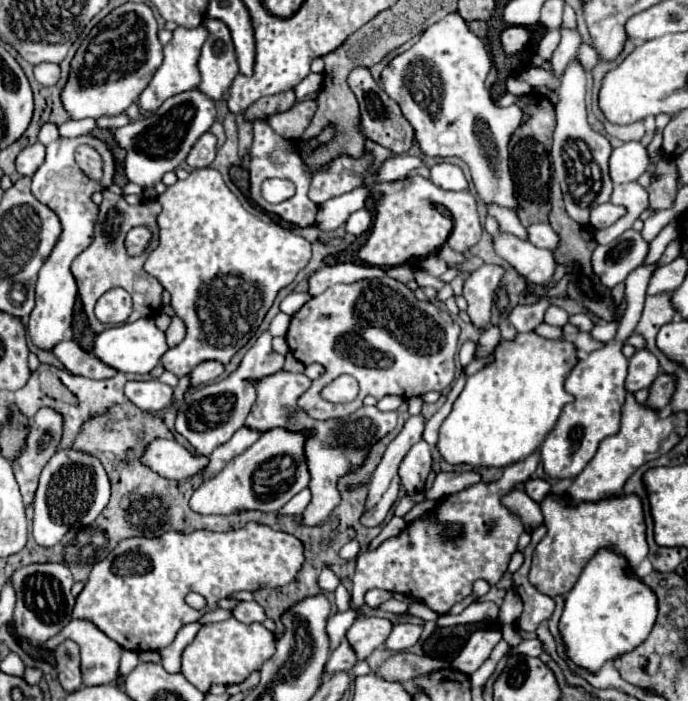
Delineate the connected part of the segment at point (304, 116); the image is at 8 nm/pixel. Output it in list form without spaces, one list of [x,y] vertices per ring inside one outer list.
[[[311,98],[311,106],[293,106],[283,114],[273,114],[271,118],[267,118],[267,122],[279,136],[295,140],[309,126],[315,110],[317,110],[317,100]]]

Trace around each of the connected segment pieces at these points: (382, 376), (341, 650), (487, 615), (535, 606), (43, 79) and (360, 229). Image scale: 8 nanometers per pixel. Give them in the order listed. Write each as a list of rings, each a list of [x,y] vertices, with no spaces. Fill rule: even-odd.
[[[385,276],[375,280],[359,280],[355,284],[337,284],[327,288],[323,294],[311,298],[293,318],[287,332],[287,344],[291,354],[309,364],[321,364],[325,372],[313,380],[307,392],[299,398],[299,408],[305,410],[311,418],[327,420],[327,418],[345,418],[361,408],[365,396],[373,396],[381,400],[383,396],[395,394],[403,400],[413,396],[423,396],[431,390],[445,390],[453,382],[455,374],[455,352],[457,352],[457,338],[459,338],[459,324],[447,314],[447,310],[439,308],[437,304],[425,300],[417,300],[415,294],[401,282]],[[339,374],[351,374],[359,382],[359,396],[349,404],[331,404],[325,402],[319,392],[325,384],[329,384]]]
[[[343,640],[343,642],[333,650],[333,654],[329,656],[329,660],[327,660],[327,664],[325,664],[325,672],[335,674],[335,672],[341,672],[341,670],[351,670],[355,664],[357,664],[355,650],[351,650],[351,644],[349,644],[347,640]]]
[[[477,602],[471,604],[465,612],[459,616],[445,614],[439,618],[439,626],[453,626],[453,624],[467,624],[467,622],[477,622],[477,620],[495,620],[497,618],[497,606],[493,602]]]
[[[539,526],[537,530],[531,532],[531,544],[525,548],[523,556],[525,562],[523,566],[513,574],[513,590],[521,596],[523,600],[523,614],[517,620],[517,626],[523,630],[535,630],[541,622],[549,620],[549,616],[553,614],[555,608],[555,600],[547,598],[547,594],[539,592],[535,586],[525,584],[529,578],[529,568],[531,568],[531,554],[535,550],[535,546],[539,544],[539,540],[545,536],[545,526]]]
[[[39,64],[39,66],[35,66],[35,78],[43,86],[55,86],[59,82],[59,76],[61,76],[61,70],[59,70],[57,64]]]
[[[361,208],[349,216],[349,220],[345,224],[345,232],[353,234],[353,236],[361,236],[369,228],[369,224],[371,224],[371,214],[365,208]]]

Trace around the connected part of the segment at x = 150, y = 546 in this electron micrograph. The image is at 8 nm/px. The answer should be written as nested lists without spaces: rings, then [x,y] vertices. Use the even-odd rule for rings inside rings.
[[[249,522],[243,528],[227,532],[193,530],[191,534],[167,532],[157,538],[127,538],[119,542],[105,560],[93,566],[83,592],[77,596],[73,618],[91,620],[99,630],[103,630],[109,638],[127,650],[161,650],[175,640],[177,632],[185,624],[195,622],[203,614],[219,608],[219,600],[229,598],[241,590],[287,586],[295,580],[295,574],[299,574],[299,566],[303,566],[303,562],[305,554],[303,542],[299,542],[299,538],[281,530],[271,530],[269,526],[257,522]],[[189,592],[203,594],[207,598],[207,608],[193,610],[187,606],[185,596]]]

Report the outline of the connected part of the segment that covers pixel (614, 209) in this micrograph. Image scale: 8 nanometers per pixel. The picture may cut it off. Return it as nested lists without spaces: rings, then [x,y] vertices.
[[[607,202],[603,206],[595,206],[595,210],[591,210],[591,226],[595,230],[607,228],[607,226],[615,224],[623,214],[627,214],[627,210],[623,210],[623,206],[615,206],[611,202]]]

